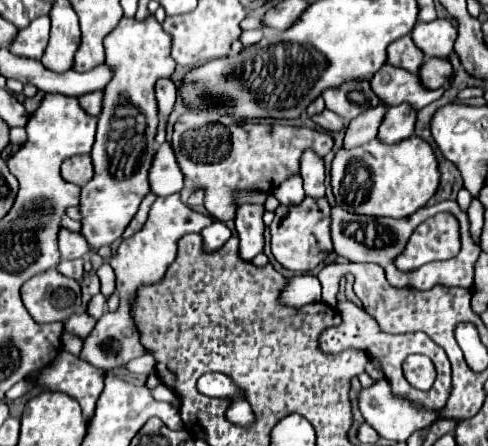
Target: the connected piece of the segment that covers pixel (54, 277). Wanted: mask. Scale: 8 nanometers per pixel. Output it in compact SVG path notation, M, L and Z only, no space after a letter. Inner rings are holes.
M47 270L27 280L21 288L21 298L35 322L63 322L81 308L79 282Z

